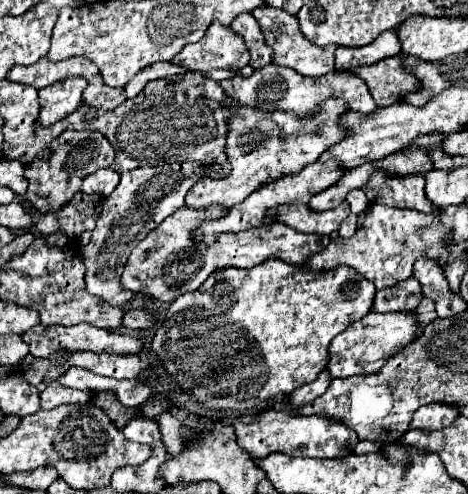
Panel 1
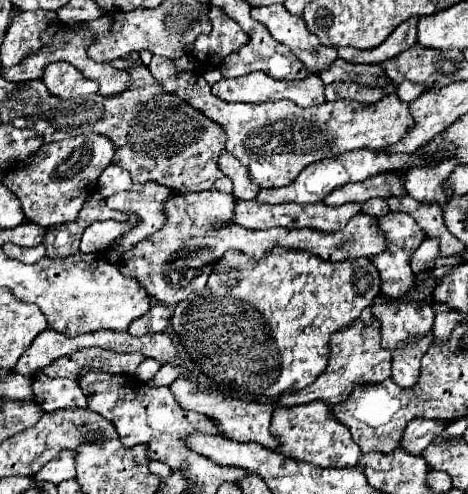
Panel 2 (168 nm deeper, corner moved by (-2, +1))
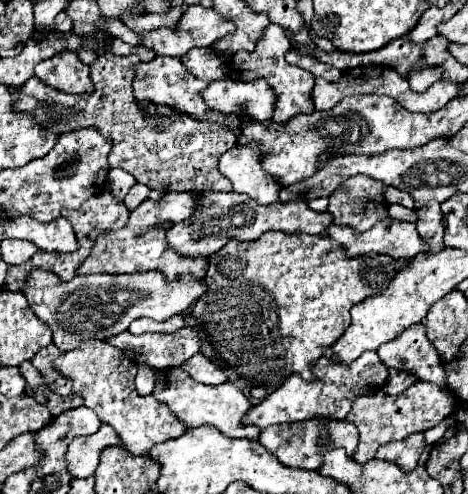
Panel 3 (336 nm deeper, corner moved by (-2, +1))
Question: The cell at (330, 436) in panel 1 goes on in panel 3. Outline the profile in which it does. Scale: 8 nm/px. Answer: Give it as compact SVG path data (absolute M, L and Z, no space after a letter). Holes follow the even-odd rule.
M167 368L167 370L157 370L157 382L155 382L153 394L157 400L165 402L173 410L173 414L179 420L183 420L189 428L199 428L203 424L211 424L229 438L257 440L257 436L259 436L257 426L243 424L245 412L249 412L249 406L253 406L251 400L239 388L233 388L231 382L217 384L217 386L199 384L199 382L191 380L183 370Z

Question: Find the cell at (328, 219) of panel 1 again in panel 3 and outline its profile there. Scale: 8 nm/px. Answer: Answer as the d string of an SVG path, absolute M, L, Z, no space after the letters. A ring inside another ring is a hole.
M201 192L201 204L195 216L181 224L173 224L167 230L167 240L173 250L183 256L211 256L231 238L237 240L257 240L263 232L281 230L285 234L321 234L333 222L329 212L313 212L307 202L273 202L269 206L255 204L249 196L237 192Z

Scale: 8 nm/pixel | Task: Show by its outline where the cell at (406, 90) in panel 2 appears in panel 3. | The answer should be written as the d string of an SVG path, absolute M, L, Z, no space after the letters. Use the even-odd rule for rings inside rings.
M417 68L409 74L409 86L413 88L413 92L425 92L431 84L435 84L441 78L441 70L439 68Z

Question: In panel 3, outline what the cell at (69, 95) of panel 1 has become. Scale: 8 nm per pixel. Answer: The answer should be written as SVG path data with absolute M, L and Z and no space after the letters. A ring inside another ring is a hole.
M61 52L41 62L37 68L37 78L67 94L93 92L89 66L85 66L73 52Z

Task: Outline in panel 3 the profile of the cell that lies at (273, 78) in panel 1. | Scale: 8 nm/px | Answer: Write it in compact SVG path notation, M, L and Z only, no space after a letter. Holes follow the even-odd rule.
M215 80L201 96L211 110L243 114L255 120L269 120L273 116L275 96L265 80Z

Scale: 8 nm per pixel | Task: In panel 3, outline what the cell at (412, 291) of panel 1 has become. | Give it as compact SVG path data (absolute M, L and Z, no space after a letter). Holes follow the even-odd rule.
M423 322L411 324L405 332L401 332L401 336L397 336L397 340L381 344L377 348L377 354L381 362L389 368L407 370L417 374L419 380L449 386L445 370L441 368L441 358L425 336Z

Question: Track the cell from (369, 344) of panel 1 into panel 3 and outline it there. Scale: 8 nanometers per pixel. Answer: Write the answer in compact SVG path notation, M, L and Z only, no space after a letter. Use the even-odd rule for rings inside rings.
M363 352L355 362L341 364L333 360L333 356L321 356L313 368L315 380L303 380L301 376L289 376L285 384L281 384L273 394L269 394L265 400L257 402L245 416L245 424L255 424L257 428L267 428L271 424L283 424L283 422L301 422L315 416L325 418L345 418L351 402L357 396L365 396L369 392L377 392L383 388L389 368L377 360L377 352Z

